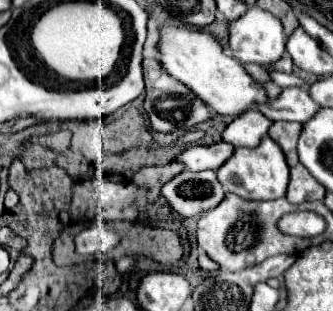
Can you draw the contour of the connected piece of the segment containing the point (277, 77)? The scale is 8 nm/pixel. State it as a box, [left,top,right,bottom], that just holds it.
[263,67,305,87]

